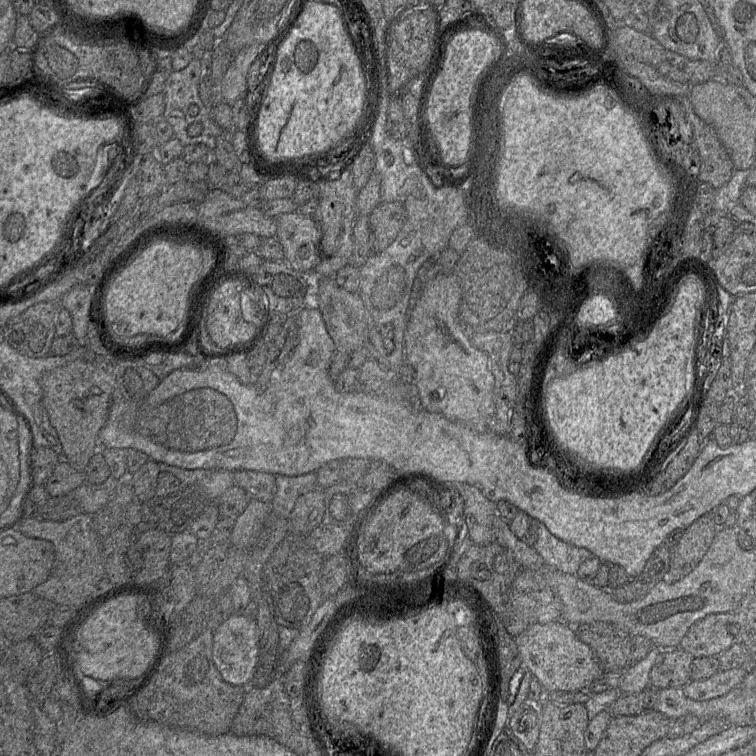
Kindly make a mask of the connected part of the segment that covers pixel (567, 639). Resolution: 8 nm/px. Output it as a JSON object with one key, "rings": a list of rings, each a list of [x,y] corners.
{"rings":[[[563,620],[532,624],[515,639],[522,662],[548,692],[577,692],[590,687],[603,672],[592,648],[577,636],[574,626]]]}

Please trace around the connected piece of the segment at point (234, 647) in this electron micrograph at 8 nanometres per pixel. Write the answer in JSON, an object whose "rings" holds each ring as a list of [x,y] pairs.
{"rings":[[[232,614],[214,630],[213,660],[222,678],[229,684],[249,686],[259,659],[259,629],[255,618]]]}

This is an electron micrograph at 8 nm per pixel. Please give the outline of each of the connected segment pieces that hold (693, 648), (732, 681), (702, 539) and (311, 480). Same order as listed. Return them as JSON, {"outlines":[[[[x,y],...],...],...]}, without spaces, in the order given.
{"outlines":[[[[732,612],[710,614],[690,627],[679,648],[693,657],[718,657],[736,643],[730,633],[731,625],[734,625]]],[[[749,666],[730,670],[719,670],[707,679],[690,680],[684,687],[684,694],[695,701],[705,701],[723,696],[739,685],[749,671]]],[[[712,513],[699,517],[685,528],[677,544],[670,548],[669,568],[662,580],[674,583],[688,575],[707,552],[718,528]]],[[[316,472],[298,476],[276,475],[276,490],[271,501],[273,513],[288,518],[298,497],[318,487]]]]}

